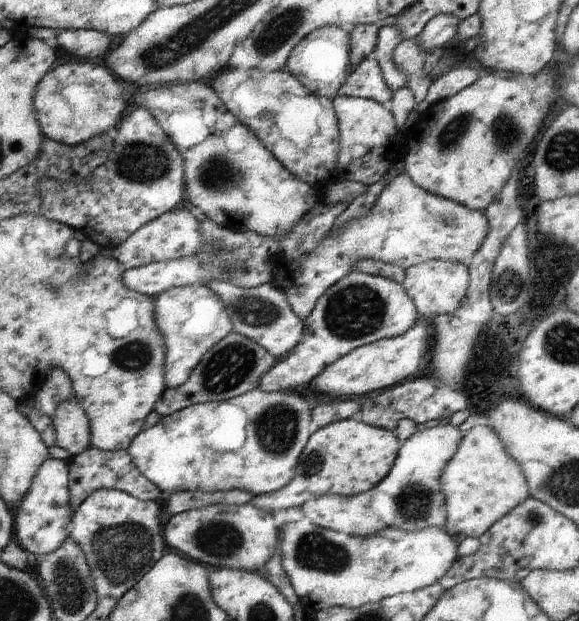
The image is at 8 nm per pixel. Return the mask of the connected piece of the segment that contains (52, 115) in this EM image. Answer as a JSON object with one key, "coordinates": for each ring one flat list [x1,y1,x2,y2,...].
{"coordinates":[[89,61,68,62,48,71,38,82,32,100,42,133,47,138,66,144,66,146,78,146,82,142,88,142,94,136,108,134,118,128,124,116,123,112,129,103,126,99,126,86,122,81,110,74,106,66]]}

